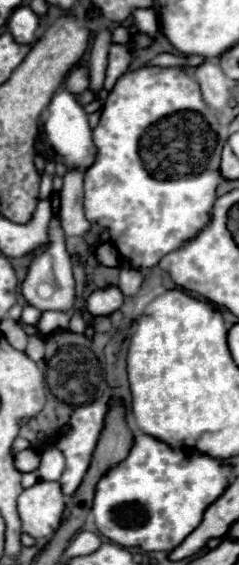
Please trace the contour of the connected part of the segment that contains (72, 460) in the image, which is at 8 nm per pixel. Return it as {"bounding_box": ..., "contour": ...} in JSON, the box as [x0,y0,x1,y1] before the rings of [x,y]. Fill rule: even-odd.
{"bounding_box":[56,393,110,495],"contour":[[[106,393],[102,399],[98,399],[98,401],[90,403],[90,405],[80,405],[80,407],[76,407],[74,413],[72,413],[72,417],[70,417],[72,431],[70,431],[66,437],[58,439],[58,443],[56,443],[58,449],[60,449],[60,451],[64,453],[64,457],[66,457],[66,469],[64,469],[62,477],[60,477],[64,495],[72,495],[72,493],[78,489],[78,485],[82,483],[82,479],[84,479],[84,475],[86,475],[86,471],[88,471],[92,451],[94,451],[94,447],[96,447],[96,443],[98,443],[98,437],[100,437],[100,431],[102,431],[102,427],[104,427],[104,417],[106,417],[106,411],[108,411],[108,401],[110,401],[110,393]]]}

